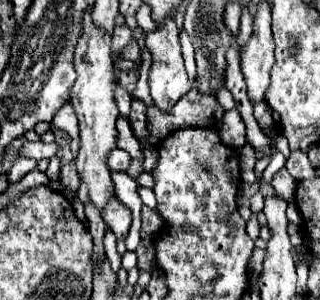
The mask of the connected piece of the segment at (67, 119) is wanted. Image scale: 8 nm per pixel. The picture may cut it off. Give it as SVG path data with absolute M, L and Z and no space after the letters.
M69 102L55 114L53 126L65 130L71 136L73 154L77 154L77 150L79 150L79 126L77 126L77 116L75 116L75 112L73 112L73 108L71 108Z

